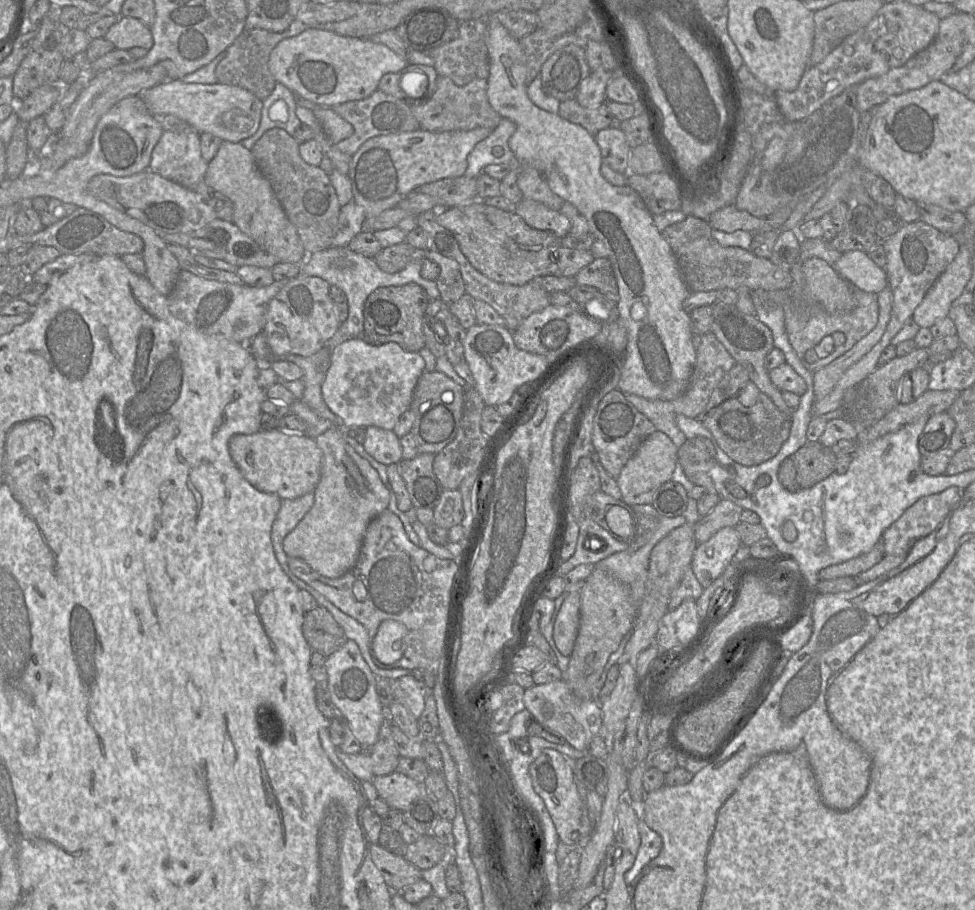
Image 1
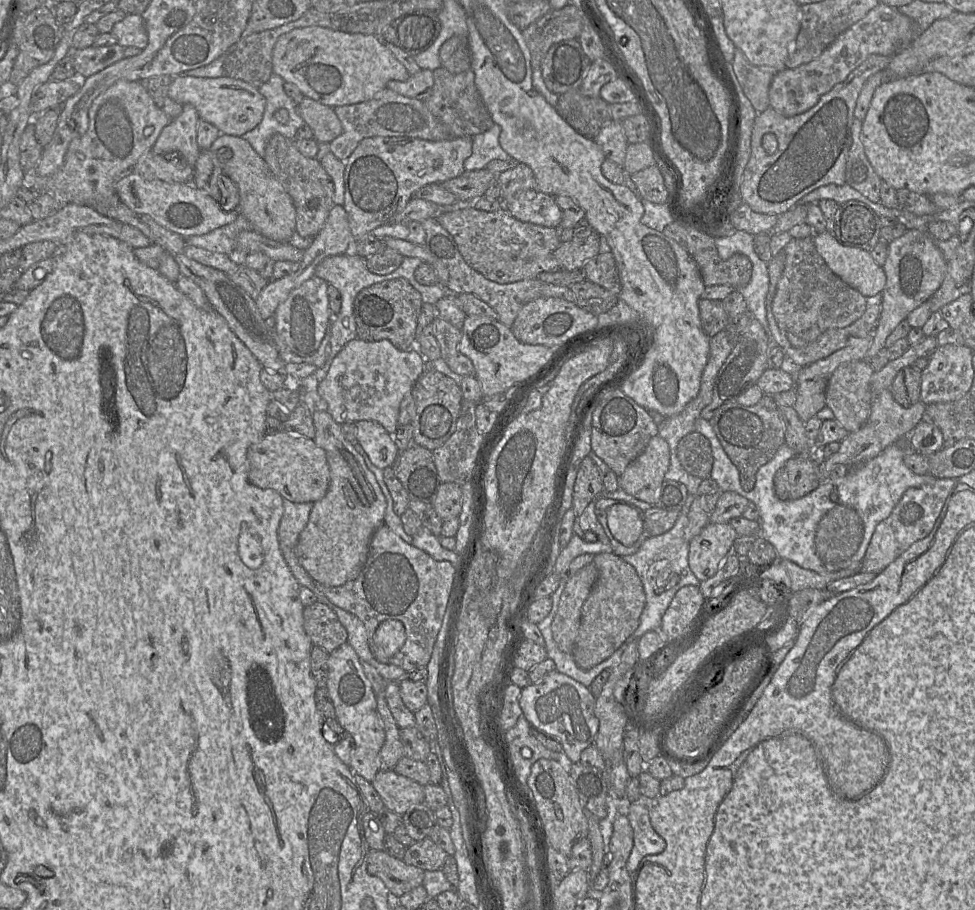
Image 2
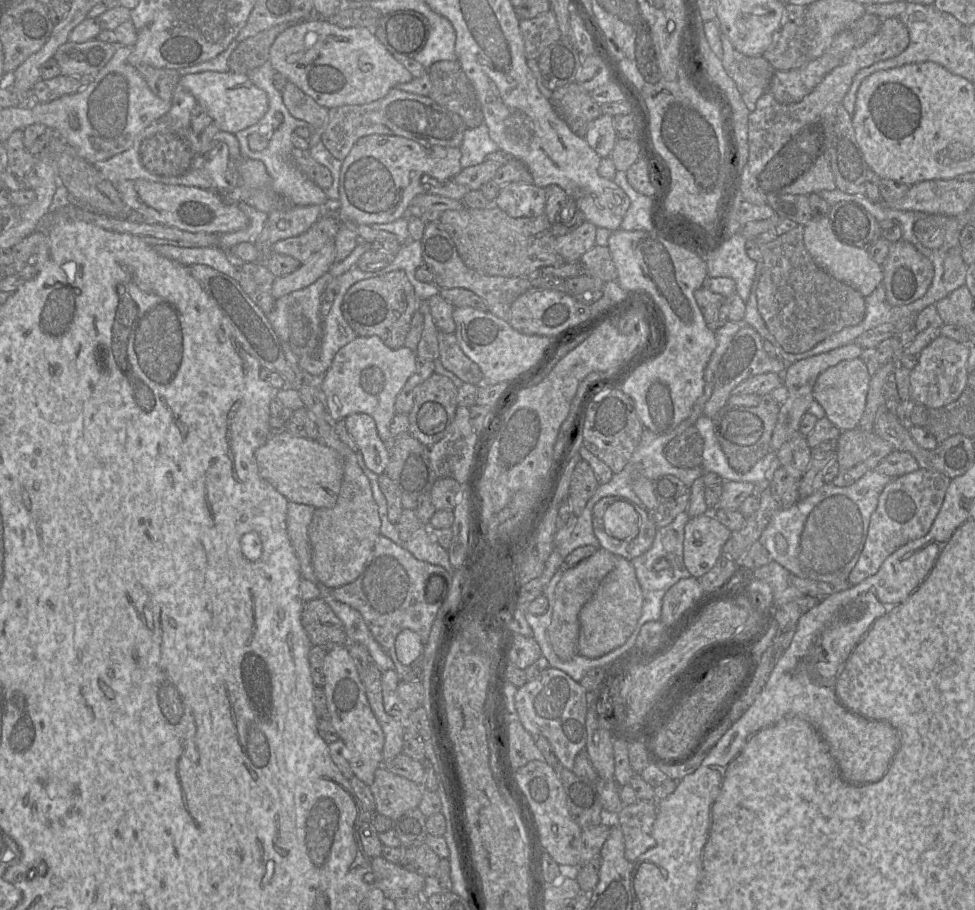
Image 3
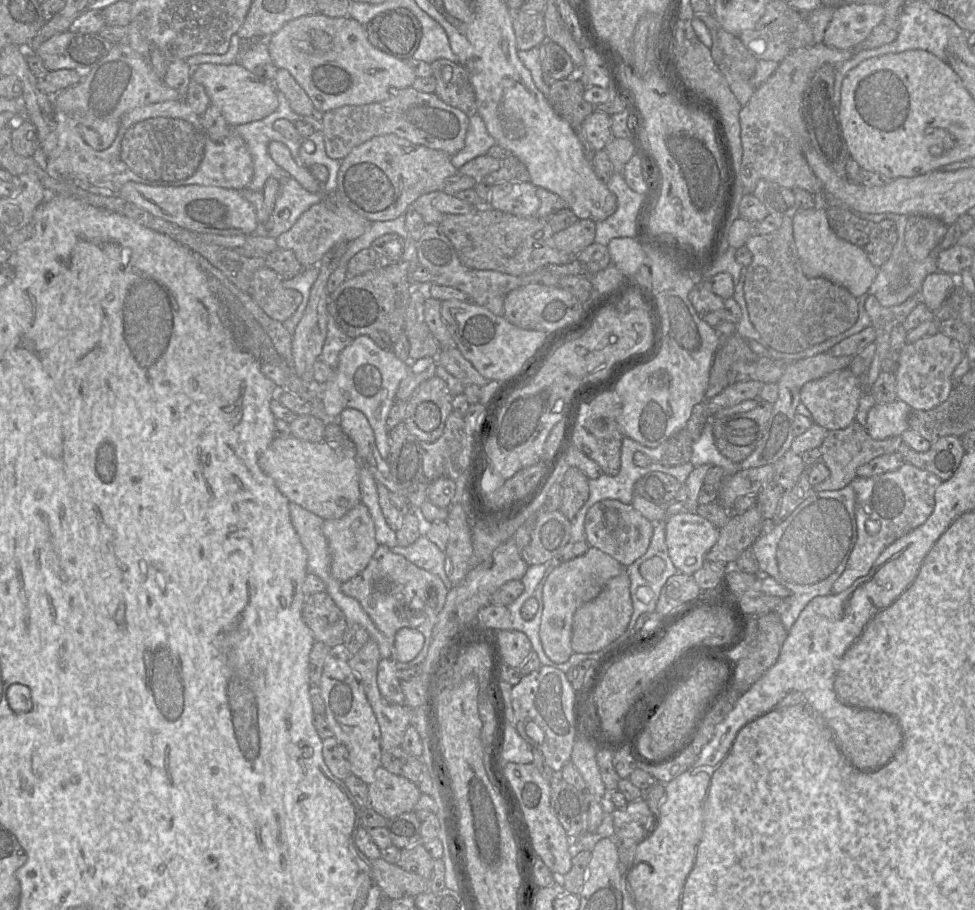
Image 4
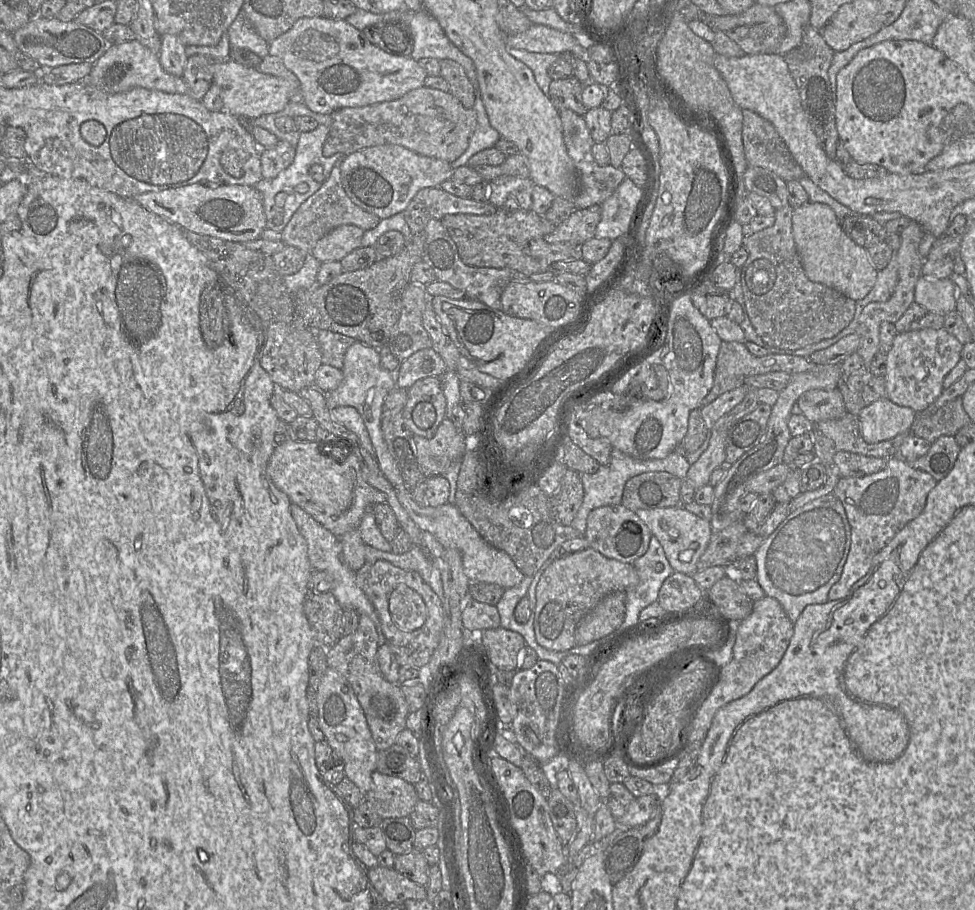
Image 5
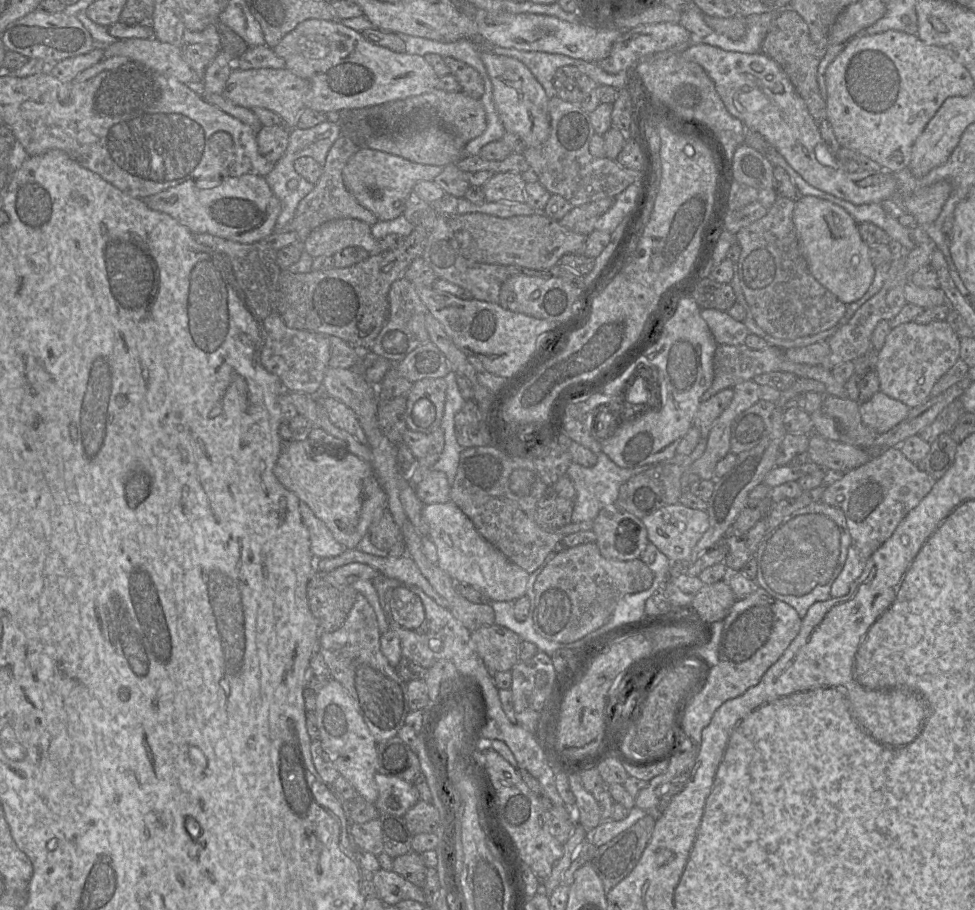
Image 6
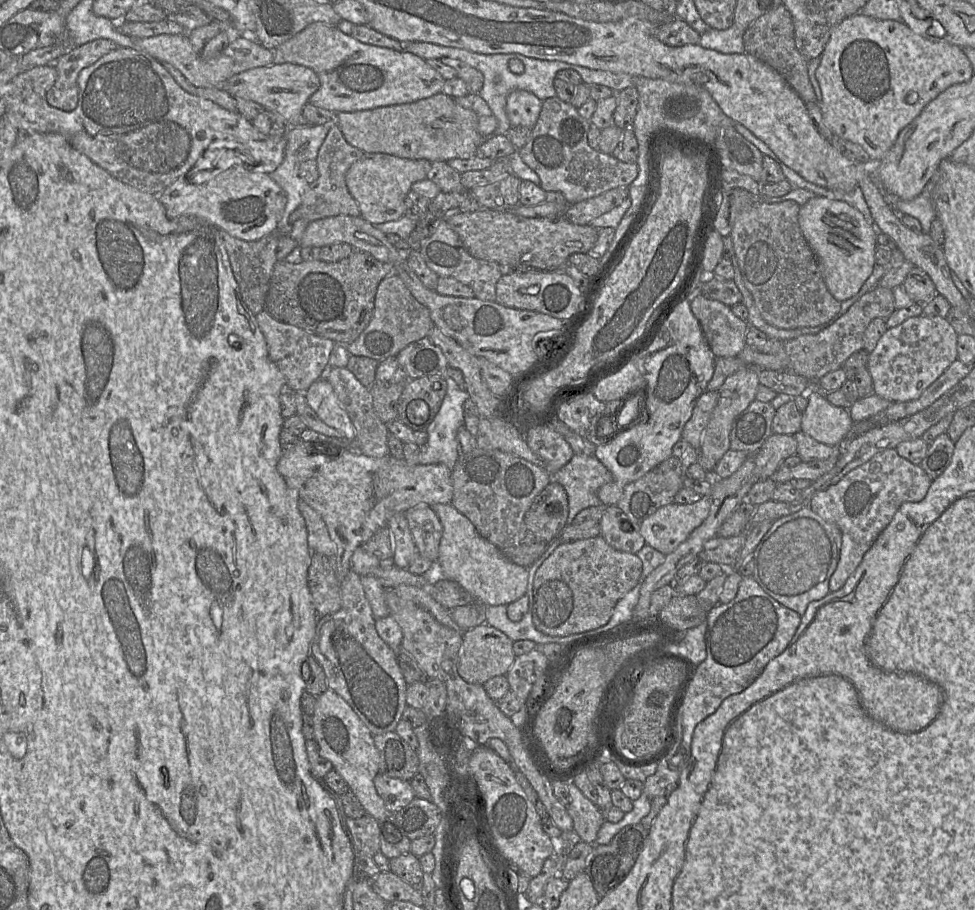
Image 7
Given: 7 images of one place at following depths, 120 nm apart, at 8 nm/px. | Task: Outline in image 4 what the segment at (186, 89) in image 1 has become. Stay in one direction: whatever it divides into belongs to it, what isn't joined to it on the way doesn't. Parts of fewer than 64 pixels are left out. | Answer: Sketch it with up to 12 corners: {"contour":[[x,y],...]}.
{"contour":[[237,61],[201,64],[201,84],[231,127],[279,106],[273,82]]}

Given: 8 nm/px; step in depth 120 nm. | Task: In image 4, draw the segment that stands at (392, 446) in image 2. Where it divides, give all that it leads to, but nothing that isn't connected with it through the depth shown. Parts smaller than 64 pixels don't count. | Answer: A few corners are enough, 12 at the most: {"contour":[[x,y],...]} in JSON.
{"contour":[[346,408],[339,423],[377,483],[400,491],[374,431],[360,410]]}

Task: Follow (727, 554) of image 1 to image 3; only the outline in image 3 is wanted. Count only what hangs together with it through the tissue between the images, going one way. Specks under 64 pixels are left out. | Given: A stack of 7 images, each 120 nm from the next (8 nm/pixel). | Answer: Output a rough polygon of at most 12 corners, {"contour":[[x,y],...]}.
{"contour":[[709,512],[689,519],[683,559],[699,579],[731,533]]}

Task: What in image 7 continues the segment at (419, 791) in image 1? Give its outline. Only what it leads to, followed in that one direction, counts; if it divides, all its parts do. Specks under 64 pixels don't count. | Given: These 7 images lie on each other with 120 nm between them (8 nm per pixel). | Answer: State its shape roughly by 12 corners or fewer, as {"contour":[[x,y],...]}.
{"contour":[[378,773],[374,785],[389,813],[416,797],[410,781]]}

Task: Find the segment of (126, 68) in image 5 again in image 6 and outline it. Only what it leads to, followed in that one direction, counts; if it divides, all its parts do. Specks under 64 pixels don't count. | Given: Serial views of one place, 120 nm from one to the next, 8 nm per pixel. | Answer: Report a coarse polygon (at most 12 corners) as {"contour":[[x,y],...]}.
{"contour":[[153,38],[118,40],[104,59],[122,56],[205,93],[183,47]]}

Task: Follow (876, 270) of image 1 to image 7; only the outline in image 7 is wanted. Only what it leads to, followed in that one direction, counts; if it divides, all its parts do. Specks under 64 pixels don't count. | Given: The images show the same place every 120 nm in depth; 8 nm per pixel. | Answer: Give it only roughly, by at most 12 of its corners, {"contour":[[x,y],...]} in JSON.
{"contour":[[815,196],[800,230],[839,302],[875,266],[877,229],[846,202]]}

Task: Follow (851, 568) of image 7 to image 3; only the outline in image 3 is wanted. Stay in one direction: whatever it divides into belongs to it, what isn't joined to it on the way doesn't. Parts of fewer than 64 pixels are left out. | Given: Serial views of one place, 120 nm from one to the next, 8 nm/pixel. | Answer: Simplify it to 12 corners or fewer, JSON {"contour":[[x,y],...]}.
{"contour":[[923,468],[892,478],[847,579],[874,575],[929,532],[951,479]]}

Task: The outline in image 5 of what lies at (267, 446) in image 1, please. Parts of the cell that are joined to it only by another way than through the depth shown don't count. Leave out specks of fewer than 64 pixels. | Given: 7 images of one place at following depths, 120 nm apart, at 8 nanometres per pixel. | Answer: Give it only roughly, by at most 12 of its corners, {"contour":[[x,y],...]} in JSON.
{"contour":[[277,444],[274,485],[335,536],[386,503],[353,452]]}

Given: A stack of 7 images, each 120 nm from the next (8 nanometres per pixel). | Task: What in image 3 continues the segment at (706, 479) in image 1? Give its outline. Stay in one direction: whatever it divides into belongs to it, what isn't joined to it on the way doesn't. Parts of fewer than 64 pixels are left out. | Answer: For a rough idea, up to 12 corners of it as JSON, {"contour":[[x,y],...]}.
{"contour":[[695,425],[664,449],[677,468],[702,466],[704,441]]}

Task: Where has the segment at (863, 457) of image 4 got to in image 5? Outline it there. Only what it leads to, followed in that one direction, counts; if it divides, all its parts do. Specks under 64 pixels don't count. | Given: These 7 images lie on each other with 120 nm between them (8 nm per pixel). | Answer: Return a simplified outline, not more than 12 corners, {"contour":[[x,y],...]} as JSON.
{"contour":[[857,415],[814,423],[814,453],[825,481],[789,502],[790,512],[833,492],[838,451],[889,459],[911,433],[867,443]]}

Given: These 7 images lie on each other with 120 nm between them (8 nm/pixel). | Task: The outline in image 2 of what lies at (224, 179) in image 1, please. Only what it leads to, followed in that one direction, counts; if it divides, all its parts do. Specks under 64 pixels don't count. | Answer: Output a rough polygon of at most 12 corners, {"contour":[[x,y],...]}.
{"contour":[[241,136],[232,151],[222,173],[237,185],[252,231],[277,242],[297,232],[290,195]]}

